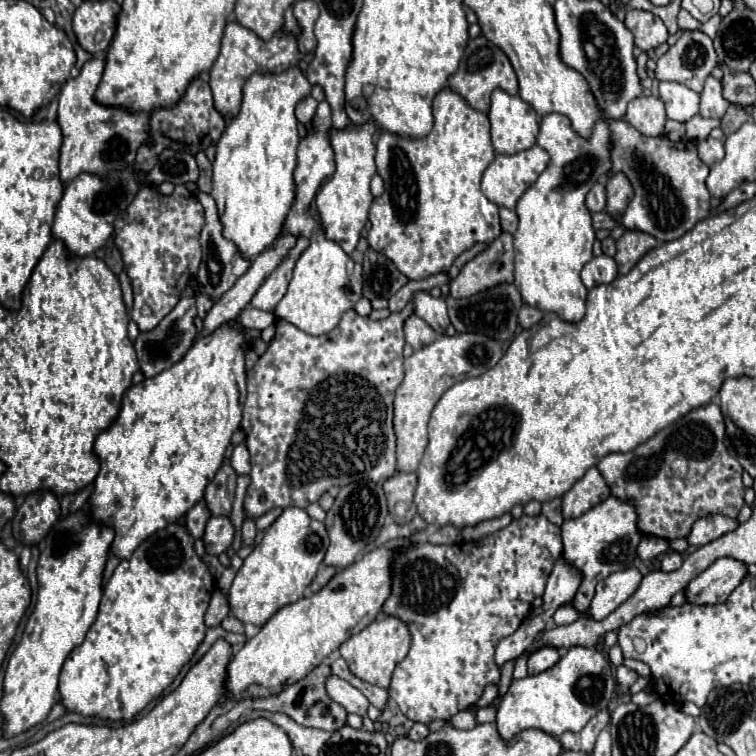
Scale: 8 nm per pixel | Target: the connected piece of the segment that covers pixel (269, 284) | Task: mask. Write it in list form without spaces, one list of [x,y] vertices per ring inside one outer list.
[[[298,238],[296,244],[290,248],[288,256],[278,264],[278,268],[262,282],[262,286],[258,288],[258,292],[252,298],[252,306],[260,308],[260,310],[268,310],[272,312],[276,308],[276,304],[282,300],[282,296],[288,290],[288,284],[292,280],[292,272],[294,266],[298,262],[298,258],[302,256],[302,252],[310,246],[308,238]]]

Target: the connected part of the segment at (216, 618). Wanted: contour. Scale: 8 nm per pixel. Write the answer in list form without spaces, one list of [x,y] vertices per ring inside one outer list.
[[[214,590],[206,612],[206,626],[220,626],[220,622],[228,616],[228,612],[230,612],[230,604],[226,594],[222,590]]]

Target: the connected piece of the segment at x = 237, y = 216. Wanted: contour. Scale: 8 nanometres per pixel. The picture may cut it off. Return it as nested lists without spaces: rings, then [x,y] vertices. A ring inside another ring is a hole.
[[[292,66],[280,74],[252,74],[242,88],[240,112],[230,120],[216,146],[212,198],[218,206],[224,236],[232,240],[248,260],[274,244],[292,206],[292,172],[300,142],[294,108],[310,96],[310,92],[312,84],[300,66]]]

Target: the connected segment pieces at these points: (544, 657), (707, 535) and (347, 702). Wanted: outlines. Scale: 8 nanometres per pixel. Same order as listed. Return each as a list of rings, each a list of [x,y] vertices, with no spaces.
[[[544,646],[544,648],[536,650],[534,654],[530,654],[530,658],[528,658],[528,674],[530,676],[540,674],[540,672],[552,668],[558,660],[560,660],[558,650],[552,648],[552,646]]]
[[[704,516],[700,518],[694,526],[690,536],[686,538],[692,546],[704,546],[728,532],[734,532],[738,528],[738,520],[736,518],[728,518],[728,516]]]
[[[336,676],[328,678],[328,696],[334,702],[342,704],[348,712],[360,714],[360,716],[366,716],[368,706],[370,706],[368,698],[358,688],[354,688],[352,684],[348,684],[348,682],[344,682],[344,680],[336,678]]]

